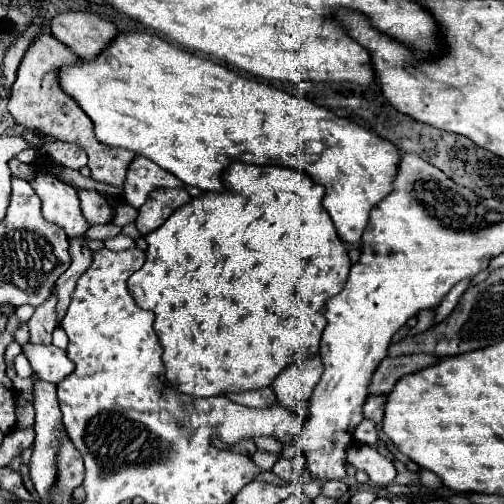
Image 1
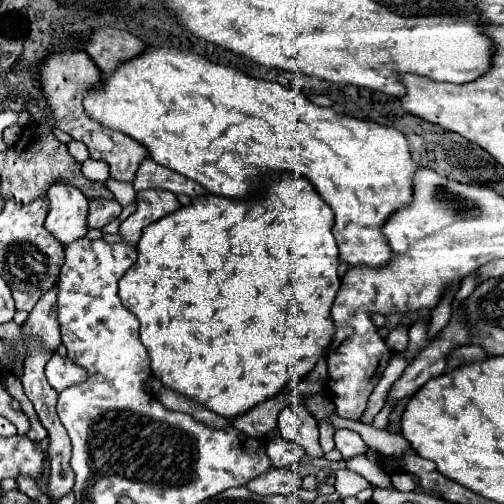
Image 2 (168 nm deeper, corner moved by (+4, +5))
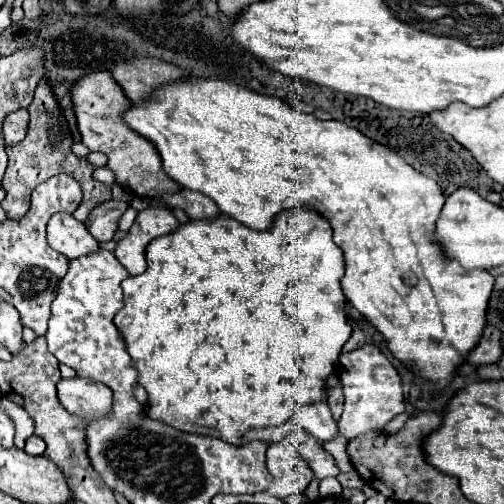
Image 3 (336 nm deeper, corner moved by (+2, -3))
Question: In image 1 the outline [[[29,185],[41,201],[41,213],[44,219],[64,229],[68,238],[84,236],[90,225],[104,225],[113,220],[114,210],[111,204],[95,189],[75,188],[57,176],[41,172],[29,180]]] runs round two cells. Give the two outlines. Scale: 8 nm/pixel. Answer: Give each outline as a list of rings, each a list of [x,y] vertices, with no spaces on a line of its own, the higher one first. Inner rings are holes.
[[[41,172],[29,180],[29,185],[41,201],[41,213],[46,221],[64,229],[68,238],[85,235],[89,225],[82,215],[75,186]]]
[[[77,188],[82,215],[88,225],[104,225],[113,220],[114,210],[107,198],[95,189]]]

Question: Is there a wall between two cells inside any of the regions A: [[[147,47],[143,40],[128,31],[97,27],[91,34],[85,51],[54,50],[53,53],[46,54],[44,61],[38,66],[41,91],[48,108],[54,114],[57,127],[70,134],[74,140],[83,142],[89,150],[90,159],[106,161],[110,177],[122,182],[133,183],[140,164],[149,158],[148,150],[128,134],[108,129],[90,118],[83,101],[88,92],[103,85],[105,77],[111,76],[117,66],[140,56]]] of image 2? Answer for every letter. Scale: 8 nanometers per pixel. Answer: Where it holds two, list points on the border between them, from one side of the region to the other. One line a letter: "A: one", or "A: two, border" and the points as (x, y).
A: two, border (85, 50), (95, 64), (104, 77)

